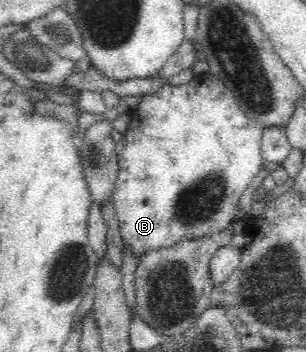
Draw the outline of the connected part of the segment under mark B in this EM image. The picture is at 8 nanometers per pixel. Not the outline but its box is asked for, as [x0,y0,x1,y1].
[113,72,266,256]

